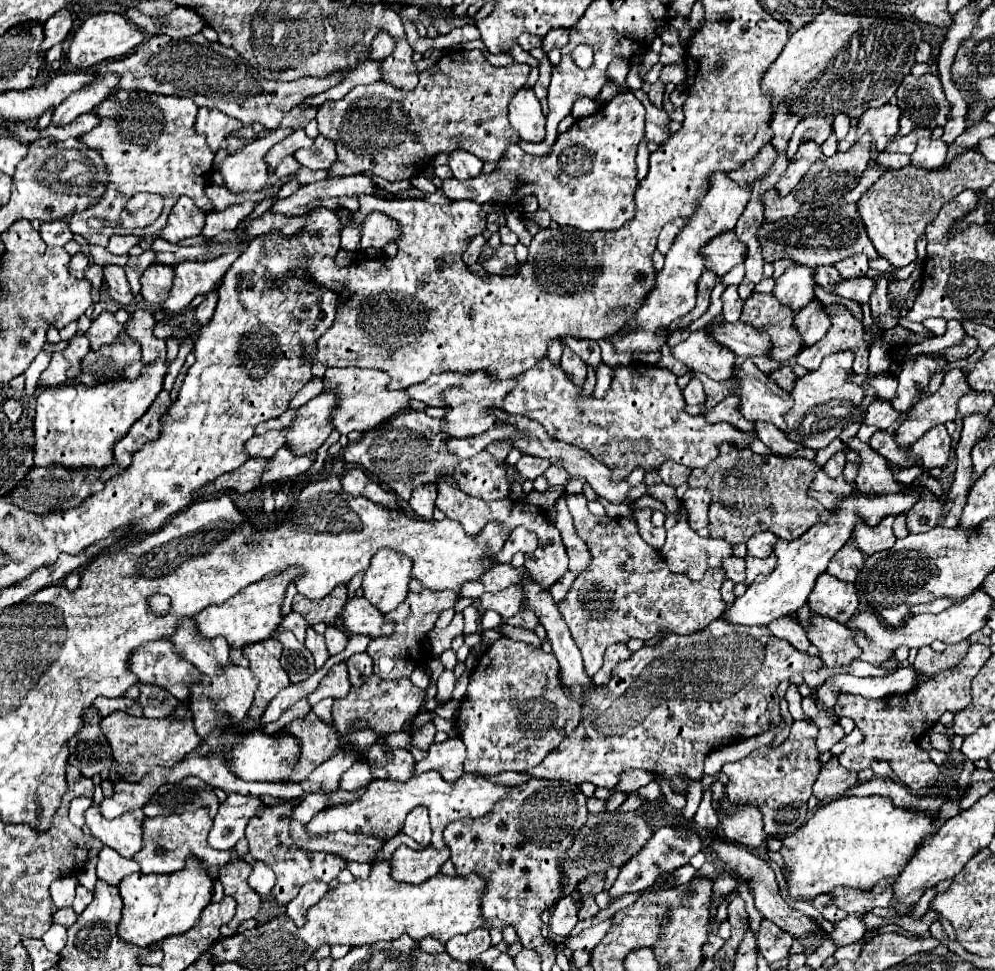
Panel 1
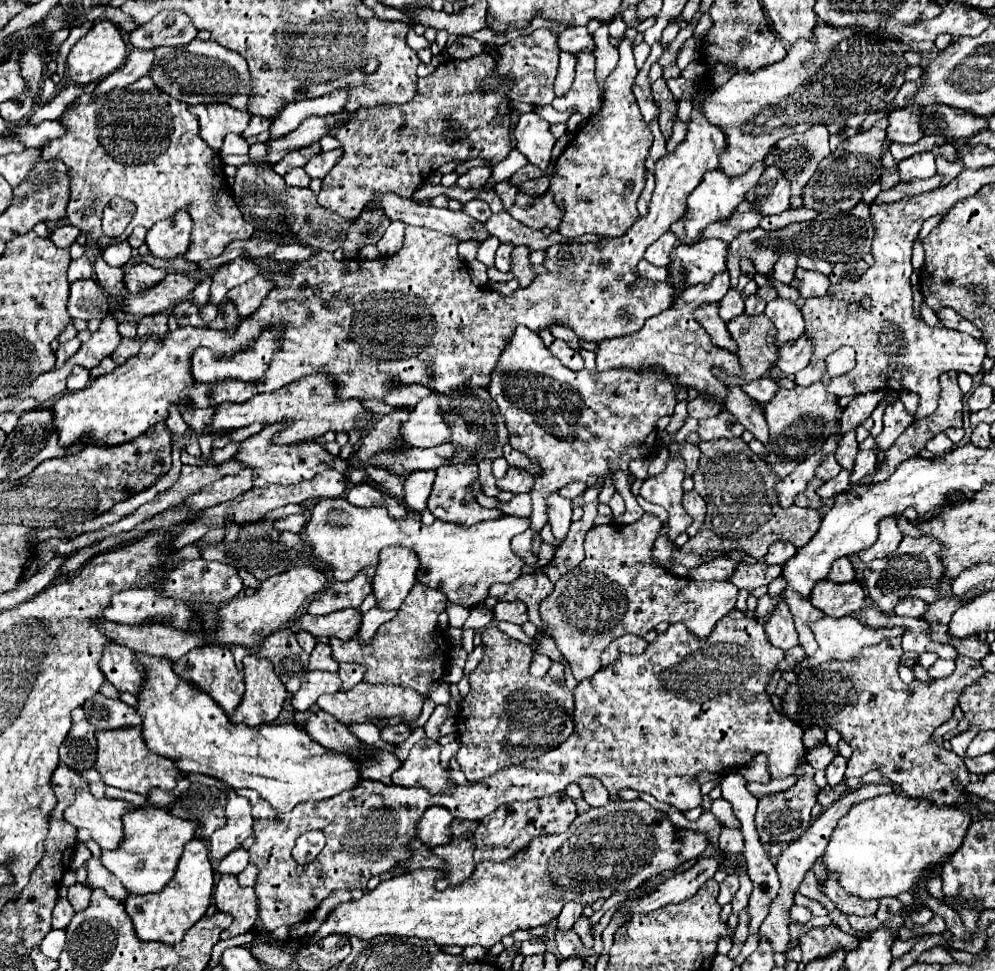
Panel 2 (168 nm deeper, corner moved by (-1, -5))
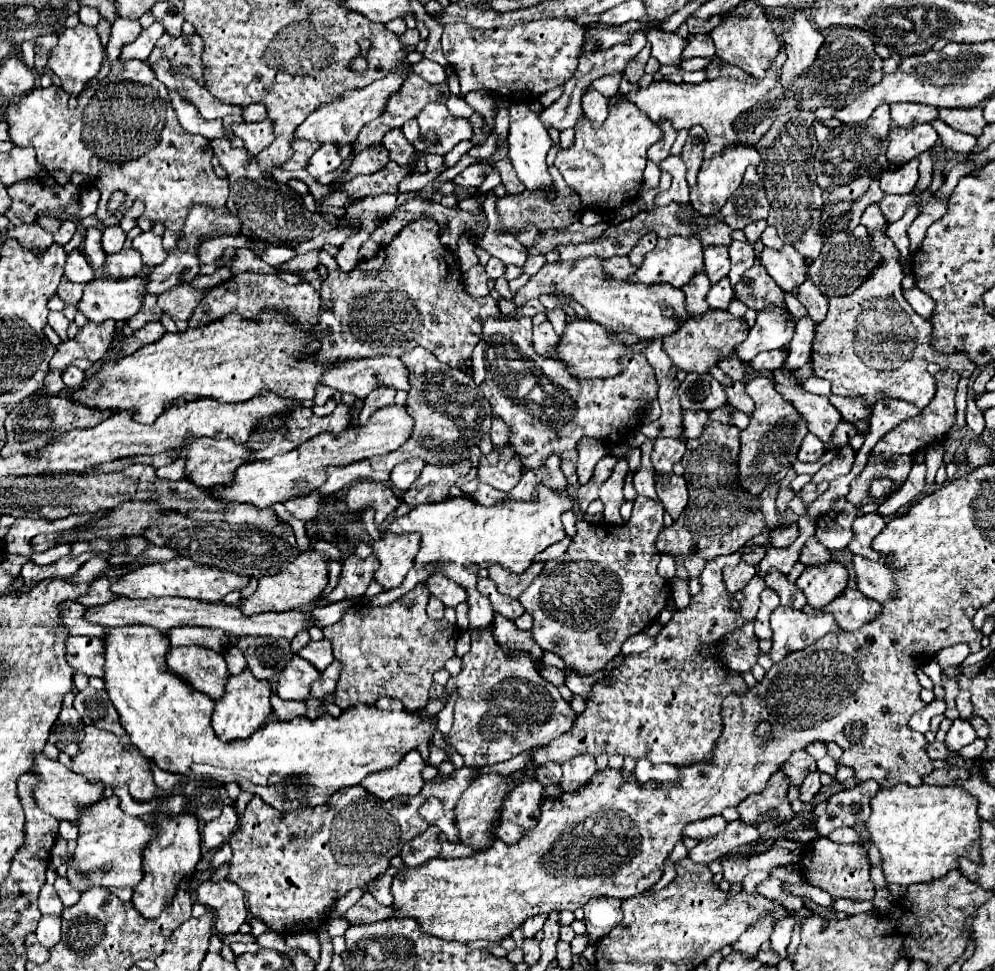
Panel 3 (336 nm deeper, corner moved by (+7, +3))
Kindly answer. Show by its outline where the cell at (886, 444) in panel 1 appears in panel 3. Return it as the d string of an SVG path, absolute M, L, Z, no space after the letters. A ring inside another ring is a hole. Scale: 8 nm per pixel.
M843 446L841 452L839 452L839 456L837 456L831 464L823 466L811 480L813 480L813 482L821 482L821 480L829 480L829 482L831 482L831 480L835 480L835 478L839 478L839 476L849 474L851 468L853 468L855 456L857 456L857 452L855 452L851 446Z

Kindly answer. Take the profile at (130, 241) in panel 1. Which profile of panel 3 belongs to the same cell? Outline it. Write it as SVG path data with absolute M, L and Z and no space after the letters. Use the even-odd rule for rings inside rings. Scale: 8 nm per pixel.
M119 226L105 228L105 232L103 232L103 250L105 250L105 254L119 252L123 248L123 244L125 244L125 234Z

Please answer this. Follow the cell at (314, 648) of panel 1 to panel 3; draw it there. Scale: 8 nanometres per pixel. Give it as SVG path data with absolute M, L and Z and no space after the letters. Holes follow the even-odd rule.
M323 638L319 642L309 642L305 648L299 650L299 656L309 660L315 668L319 668L321 672L333 662L333 652L331 652L331 640Z

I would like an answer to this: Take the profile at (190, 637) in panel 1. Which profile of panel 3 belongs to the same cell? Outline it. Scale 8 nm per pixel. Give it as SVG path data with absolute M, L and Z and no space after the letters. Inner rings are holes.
M103 576L103 578L95 580L95 584L91 584L89 592L87 592L85 596L81 596L79 602L81 602L83 606L101 606L101 604L109 604L109 602L117 600L119 596L111 592L113 580L119 580L119 578L117 578L117 576L115 576L115 578Z

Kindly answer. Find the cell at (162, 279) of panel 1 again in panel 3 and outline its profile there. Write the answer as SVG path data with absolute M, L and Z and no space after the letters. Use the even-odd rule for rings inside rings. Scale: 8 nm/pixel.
M123 248L123 252L107 256L105 272L115 280L131 278L131 276L141 276L145 272L145 264L135 248Z

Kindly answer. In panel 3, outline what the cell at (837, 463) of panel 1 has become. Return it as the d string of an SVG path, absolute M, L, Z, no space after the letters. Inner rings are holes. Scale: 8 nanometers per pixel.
M809 434L799 448L799 460L801 462L817 462L817 460L821 460L823 454L825 454L825 446L815 434Z

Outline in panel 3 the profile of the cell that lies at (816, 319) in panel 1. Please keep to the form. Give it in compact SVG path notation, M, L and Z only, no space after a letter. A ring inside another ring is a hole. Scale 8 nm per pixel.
M773 350L773 352L761 352L759 356L755 356L751 360L751 368L759 370L759 372L767 372L767 370L777 370L781 368L781 364L785 362L785 352L781 350Z

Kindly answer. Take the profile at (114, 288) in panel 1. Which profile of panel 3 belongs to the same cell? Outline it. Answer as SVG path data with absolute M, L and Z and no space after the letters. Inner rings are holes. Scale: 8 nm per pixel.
M89 228L85 232L85 242L83 244L85 244L85 256L87 256L89 264L93 266L93 270L103 270L107 254L101 248L101 232L97 228Z

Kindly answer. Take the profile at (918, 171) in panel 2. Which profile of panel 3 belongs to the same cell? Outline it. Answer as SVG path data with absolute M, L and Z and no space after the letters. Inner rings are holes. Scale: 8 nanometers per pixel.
M913 158L909 162L905 162L903 166L899 168L893 168L893 170L887 170L881 174L881 190L885 194L905 194L905 192L911 192L913 186L917 184L919 180L919 160Z

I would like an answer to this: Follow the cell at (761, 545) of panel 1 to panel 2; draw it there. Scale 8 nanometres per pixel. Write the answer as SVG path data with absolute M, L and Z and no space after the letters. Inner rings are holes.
M775 542L771 544L767 556L765 556L765 562L767 564L785 564L791 556L795 556L797 548L793 544L787 544L787 542Z

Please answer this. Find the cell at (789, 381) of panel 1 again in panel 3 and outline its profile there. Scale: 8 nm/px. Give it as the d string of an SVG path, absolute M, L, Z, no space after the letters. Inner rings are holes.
M737 356L735 358L727 358L727 360L721 360L719 362L719 368L733 380L743 380L745 378L745 372L747 372L747 366L745 362L741 362Z

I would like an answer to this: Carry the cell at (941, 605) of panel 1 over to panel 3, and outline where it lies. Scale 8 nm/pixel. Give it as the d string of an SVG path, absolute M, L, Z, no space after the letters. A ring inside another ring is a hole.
M853 556L853 566L857 574L857 588L865 596L877 600L879 604L893 600L897 592L895 576L887 566L883 566L883 562L871 562L863 556Z

